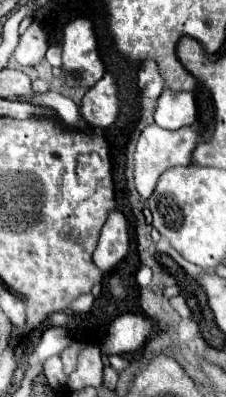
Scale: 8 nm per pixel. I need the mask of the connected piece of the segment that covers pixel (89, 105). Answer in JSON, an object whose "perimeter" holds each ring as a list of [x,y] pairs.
{"perimeter":[[[105,72],[105,76],[87,90],[79,106],[81,116],[93,128],[109,128],[119,116],[119,90],[115,78]]]}

